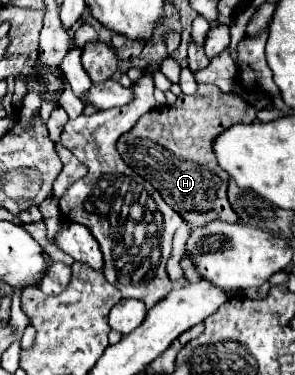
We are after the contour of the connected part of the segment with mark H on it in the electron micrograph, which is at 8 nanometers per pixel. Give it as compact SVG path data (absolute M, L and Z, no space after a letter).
M199 85L195 95L181 95L175 105L145 113L135 127L119 139L117 151L123 161L149 181L161 193L163 201L187 221L189 229L199 229L215 219L237 223L239 217L227 201L229 175L215 161L213 141L231 125L247 125L255 119L257 109L241 97L225 95L215 85Z

